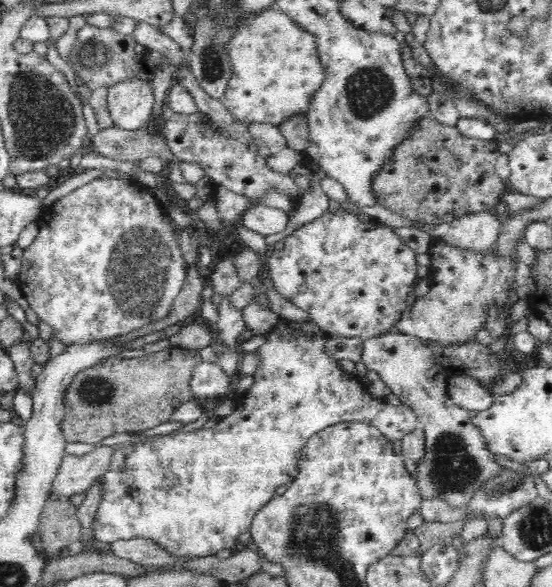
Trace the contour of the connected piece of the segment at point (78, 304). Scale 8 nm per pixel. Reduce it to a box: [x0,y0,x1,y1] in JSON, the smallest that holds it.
[17,175,188,346]

